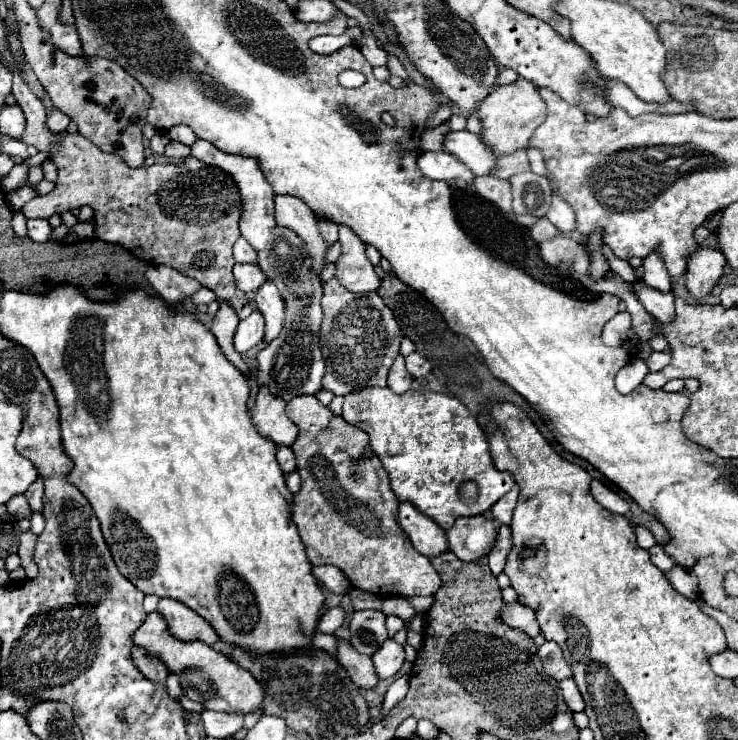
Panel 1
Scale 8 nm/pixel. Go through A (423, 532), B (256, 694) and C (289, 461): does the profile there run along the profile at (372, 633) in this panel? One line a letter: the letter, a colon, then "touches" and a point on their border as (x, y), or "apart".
A: apart
B: apart
C: apart

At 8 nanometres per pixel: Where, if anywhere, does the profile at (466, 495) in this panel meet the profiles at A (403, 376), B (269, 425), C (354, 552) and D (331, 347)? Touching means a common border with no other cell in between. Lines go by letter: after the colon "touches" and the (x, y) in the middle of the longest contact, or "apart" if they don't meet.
A: touches (396, 392)
B: apart
C: touches (374, 453)
D: touches (365, 388)

